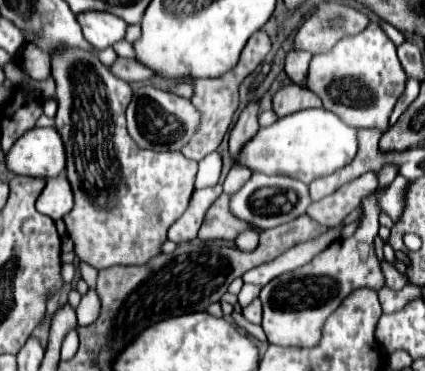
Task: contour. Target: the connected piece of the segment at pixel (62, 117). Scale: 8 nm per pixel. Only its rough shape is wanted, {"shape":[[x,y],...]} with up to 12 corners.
{"shape":[[57,47],[79,261],[145,265],[197,163],[139,149],[131,85]]}

